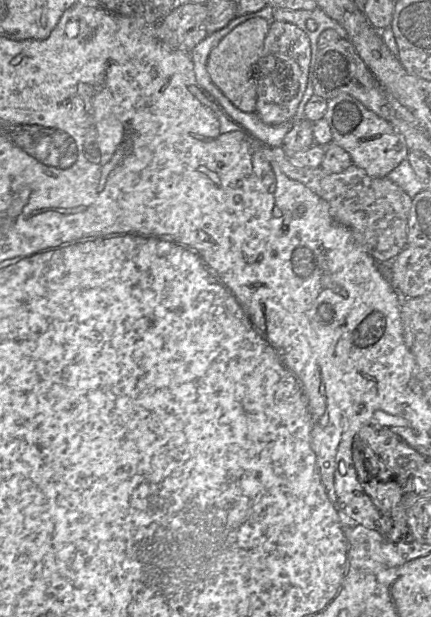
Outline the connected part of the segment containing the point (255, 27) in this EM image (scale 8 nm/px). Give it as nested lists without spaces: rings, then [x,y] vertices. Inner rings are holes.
[[[261,17],[249,19],[230,31],[208,56],[206,69],[212,82],[241,111],[256,111],[257,92],[255,66],[263,50],[270,21]]]

